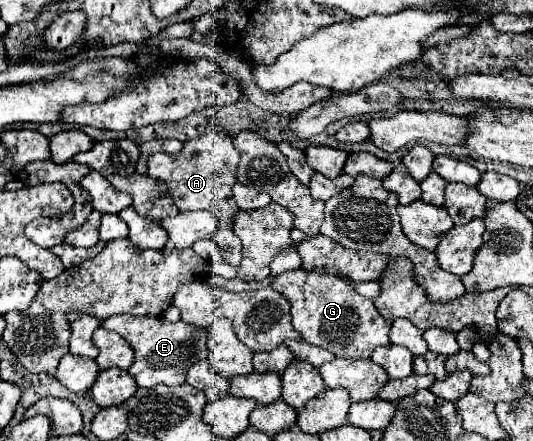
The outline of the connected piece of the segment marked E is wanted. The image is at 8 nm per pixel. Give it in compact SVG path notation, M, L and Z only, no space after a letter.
M119 314L109 316L101 322L107 330L113 330L121 334L131 348L135 350L135 362L129 366L129 374L137 380L143 388L153 388L157 384L183 384L187 370L195 364L207 358L207 330L195 328L185 322L167 322L165 318L151 318L151 316L131 316L131 314Z

